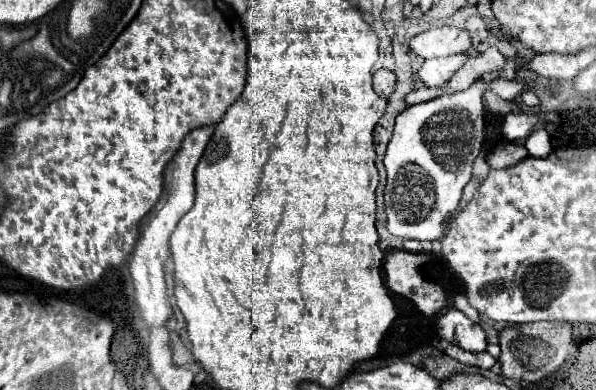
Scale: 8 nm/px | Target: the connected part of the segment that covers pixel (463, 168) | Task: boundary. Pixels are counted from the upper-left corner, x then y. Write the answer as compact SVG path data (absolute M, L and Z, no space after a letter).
M479 78L463 92L409 106L395 118L393 138L385 154L385 214L387 230L393 236L433 242L445 234L447 220L459 206L463 188L471 180L473 160L483 144L485 122L481 98L487 90L500 90L500 97L511 101L525 92L525 86L503 78L491 82Z

